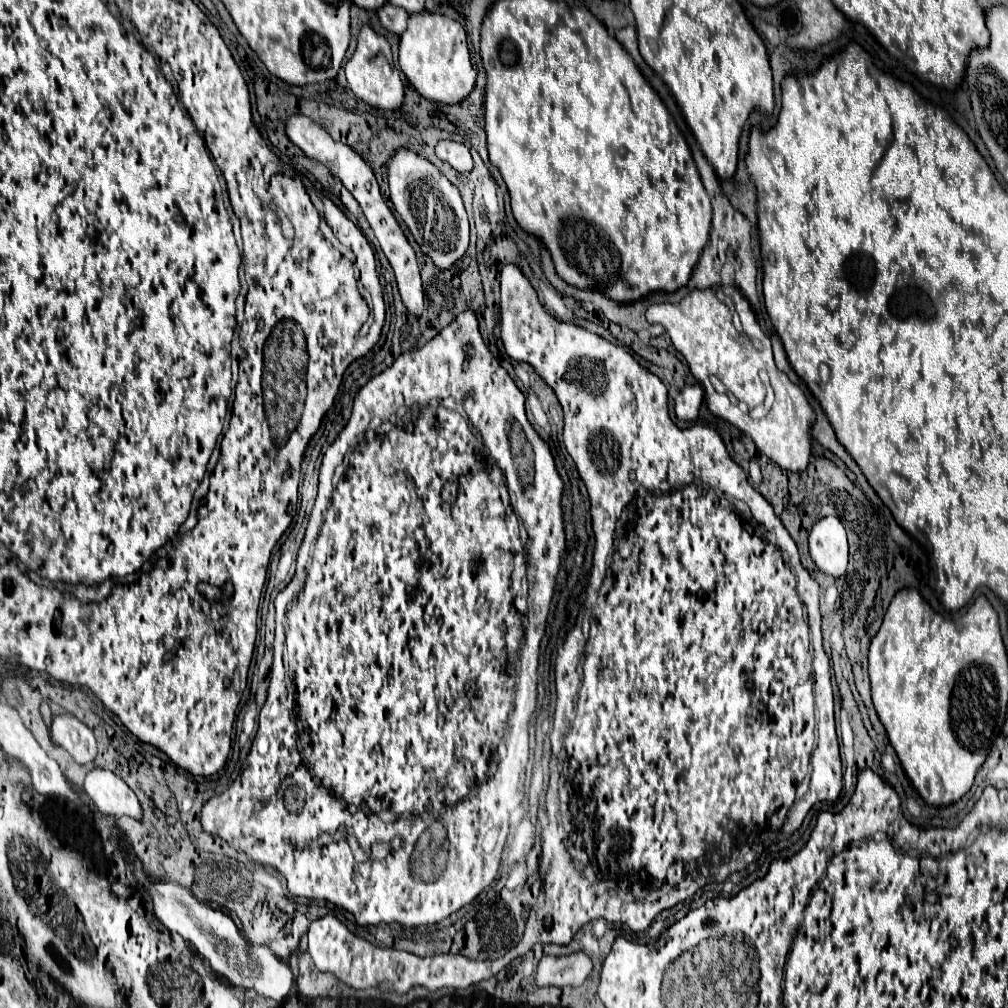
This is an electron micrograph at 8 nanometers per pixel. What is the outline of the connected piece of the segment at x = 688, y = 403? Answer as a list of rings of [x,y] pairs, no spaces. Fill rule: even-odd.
[[[686,386],[676,398],[676,416],[684,422],[694,422],[698,418],[700,406],[704,404],[704,390],[700,386]]]

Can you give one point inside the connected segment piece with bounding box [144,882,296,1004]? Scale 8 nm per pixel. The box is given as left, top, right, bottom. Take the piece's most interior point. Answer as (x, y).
(212, 933)

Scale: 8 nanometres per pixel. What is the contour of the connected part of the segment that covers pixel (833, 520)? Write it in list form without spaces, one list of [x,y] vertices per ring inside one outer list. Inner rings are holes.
[[[826,516],[810,530],[810,558],[814,564],[834,578],[846,574],[850,550],[844,524],[836,516]]]

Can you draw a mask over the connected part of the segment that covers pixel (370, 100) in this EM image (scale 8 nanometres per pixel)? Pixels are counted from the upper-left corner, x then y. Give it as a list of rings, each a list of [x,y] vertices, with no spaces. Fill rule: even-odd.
[[[364,26],[358,36],[358,48],[352,54],[352,58],[346,64],[346,78],[348,78],[348,88],[354,92],[356,98],[364,100],[370,106],[382,108],[382,110],[396,110],[402,106],[404,98],[404,88],[400,80],[400,70],[392,62],[392,52],[390,44],[386,42],[384,36],[376,34],[370,26]]]

